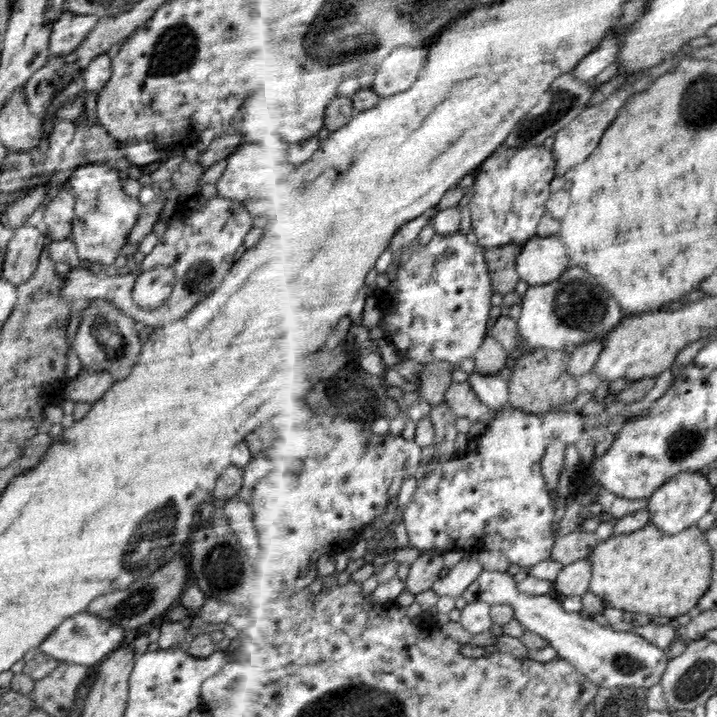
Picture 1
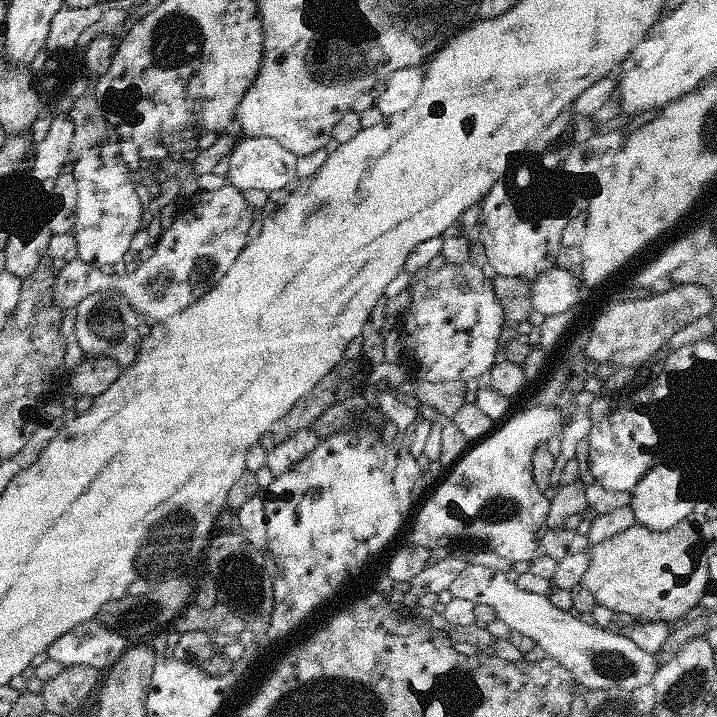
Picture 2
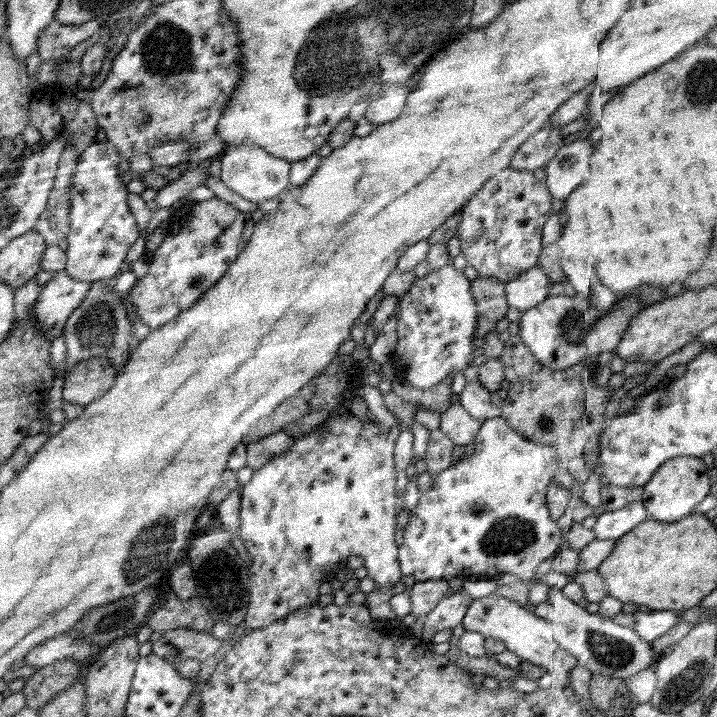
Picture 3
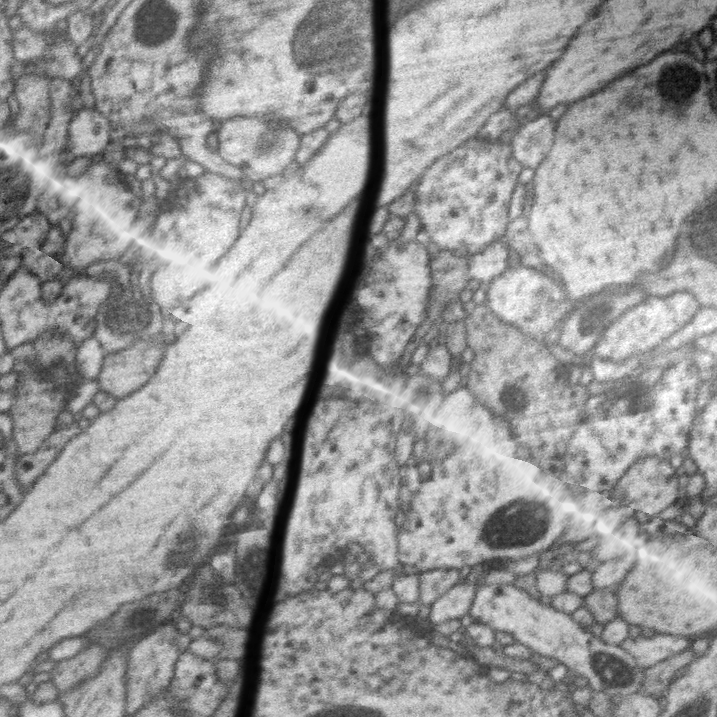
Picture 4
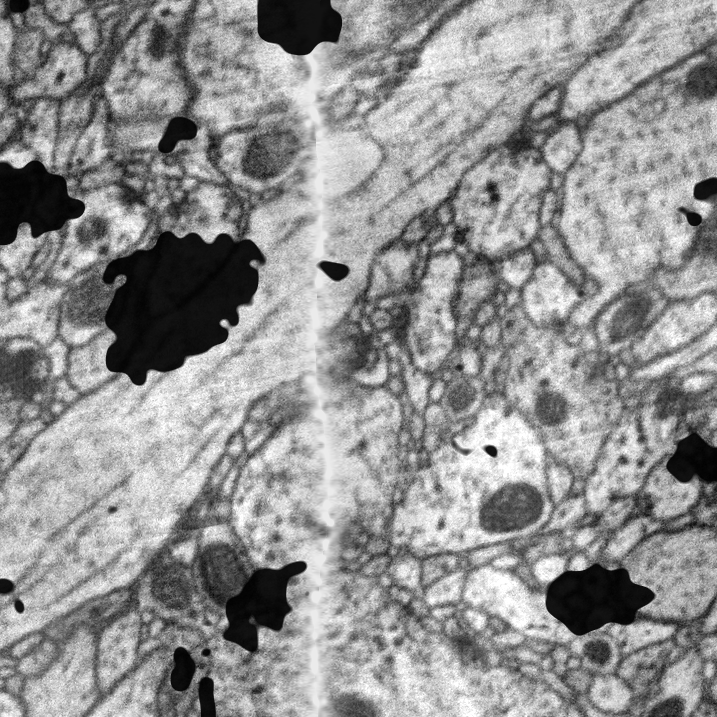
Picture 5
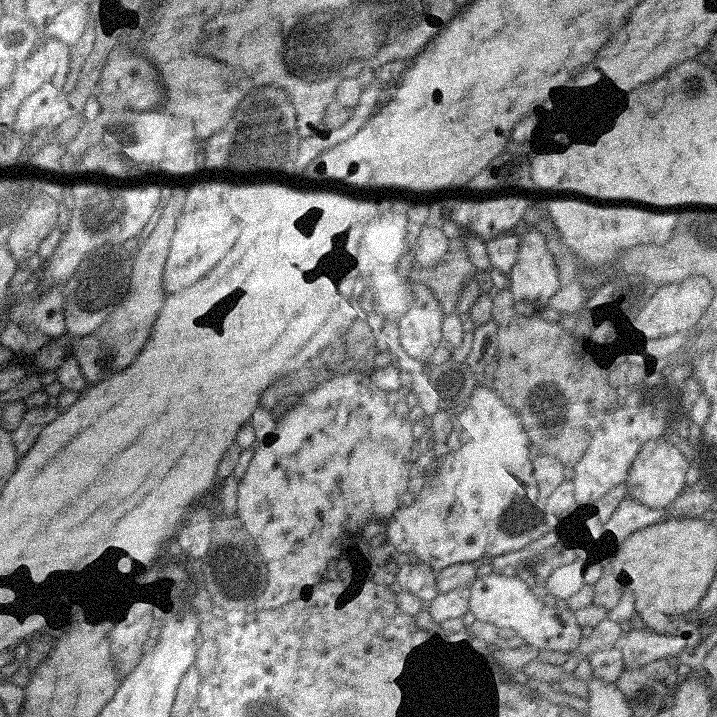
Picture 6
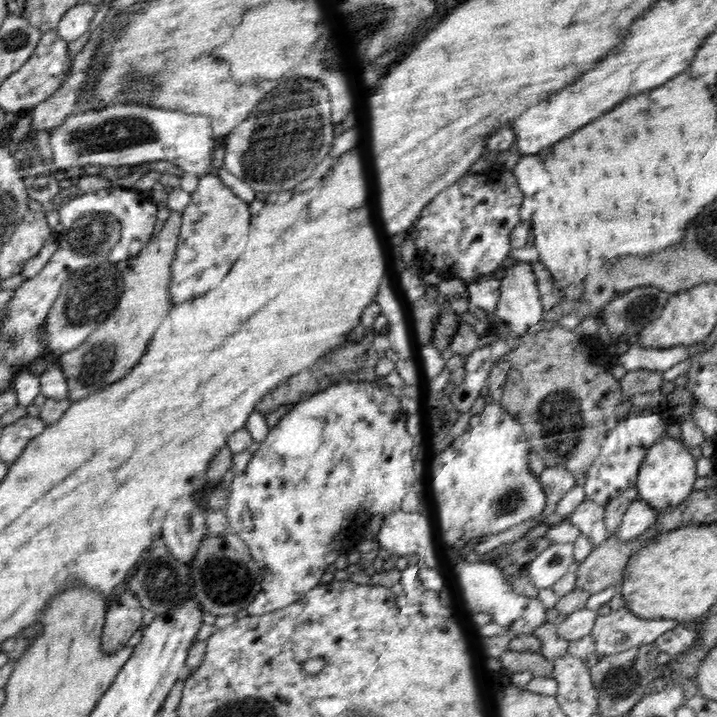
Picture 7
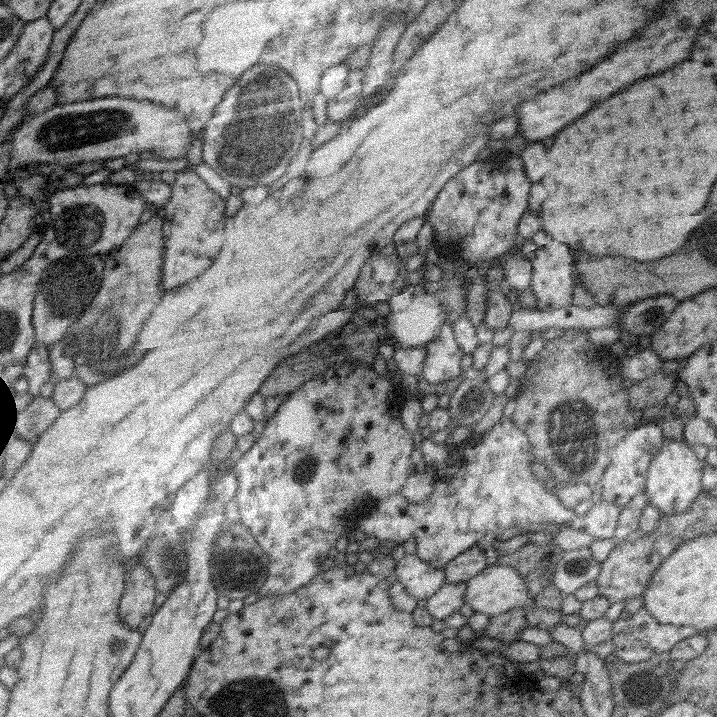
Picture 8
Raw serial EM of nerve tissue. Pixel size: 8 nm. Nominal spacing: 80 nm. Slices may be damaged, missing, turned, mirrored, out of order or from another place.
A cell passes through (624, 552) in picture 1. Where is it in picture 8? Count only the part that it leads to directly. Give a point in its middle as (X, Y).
(700, 584)

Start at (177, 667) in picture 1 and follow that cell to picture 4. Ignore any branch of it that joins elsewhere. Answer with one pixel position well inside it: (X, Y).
(197, 690)

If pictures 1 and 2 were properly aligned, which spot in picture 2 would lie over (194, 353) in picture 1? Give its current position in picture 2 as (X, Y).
(201, 351)

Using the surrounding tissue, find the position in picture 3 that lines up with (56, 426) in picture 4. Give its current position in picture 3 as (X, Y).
(24, 432)

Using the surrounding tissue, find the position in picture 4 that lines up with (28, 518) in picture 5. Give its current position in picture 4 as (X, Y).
(59, 522)

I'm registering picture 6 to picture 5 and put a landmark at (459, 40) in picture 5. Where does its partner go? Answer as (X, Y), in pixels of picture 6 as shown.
(448, 60)

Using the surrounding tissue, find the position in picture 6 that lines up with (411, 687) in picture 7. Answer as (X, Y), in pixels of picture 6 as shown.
(389, 713)

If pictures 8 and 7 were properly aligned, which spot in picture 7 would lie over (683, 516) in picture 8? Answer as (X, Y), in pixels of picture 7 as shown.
(673, 508)

